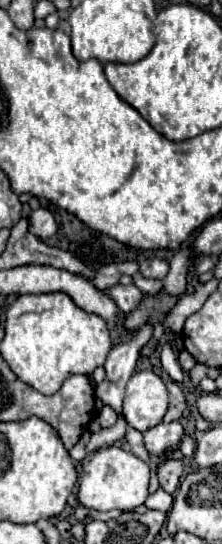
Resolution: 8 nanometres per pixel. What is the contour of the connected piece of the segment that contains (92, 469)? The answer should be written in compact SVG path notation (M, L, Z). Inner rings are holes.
M120 446L100 448L84 461L82 465L82 478L78 488L79 503L98 512L106 510L122 510L130 512L146 502L148 498L148 484L150 484L150 466L134 456L132 452Z

